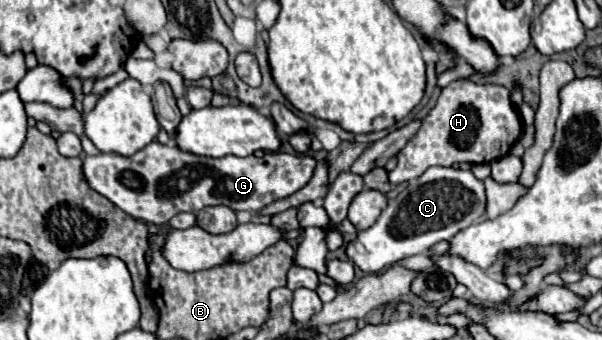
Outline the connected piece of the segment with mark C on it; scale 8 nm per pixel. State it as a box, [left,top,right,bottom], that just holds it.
[346,166,486,272]

